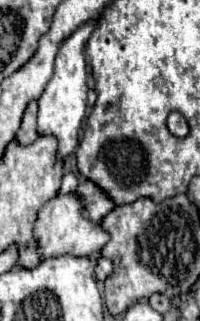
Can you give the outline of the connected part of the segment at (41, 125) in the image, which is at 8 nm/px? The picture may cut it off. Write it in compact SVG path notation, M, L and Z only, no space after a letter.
M85 23L71 37L67 37L61 43L57 59L55 59L55 73L53 73L51 81L47 83L43 95L39 97L37 133L39 135L55 135L57 137L57 141L59 141L59 145L57 145L57 157L61 161L67 159L73 153L73 149L77 147L77 143L79 143L79 129L81 129L81 123L83 123L83 117L85 117L85 109L87 109L87 63L85 63L85 47L87 47L87 39L89 39L93 27L95 27L95 23Z

